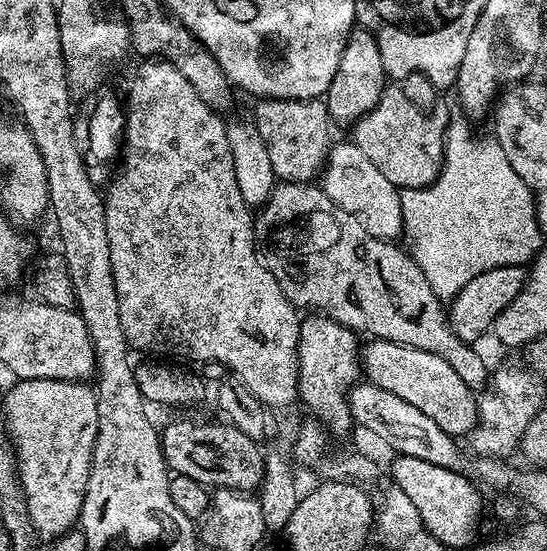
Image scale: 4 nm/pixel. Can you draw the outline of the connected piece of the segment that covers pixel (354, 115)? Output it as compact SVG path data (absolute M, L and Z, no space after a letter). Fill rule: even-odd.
M354 26L345 38L343 53L339 57L339 65L335 69L335 77L331 77L331 85L323 96L329 118L334 124L352 125L366 115L385 92L387 76L383 69L383 57L379 57L379 45L367 28Z

